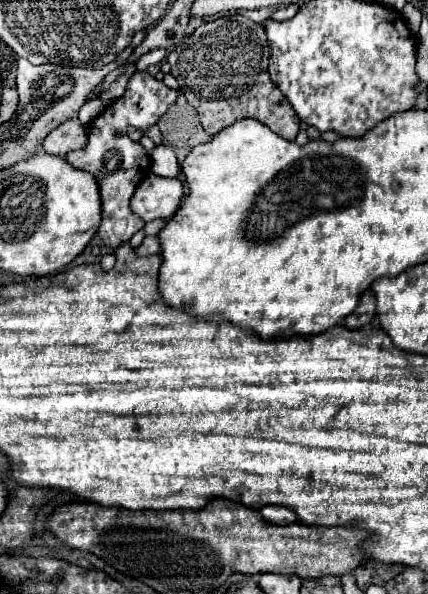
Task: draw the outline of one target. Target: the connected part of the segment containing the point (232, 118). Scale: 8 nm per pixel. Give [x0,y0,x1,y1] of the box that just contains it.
[167,17,299,141]

